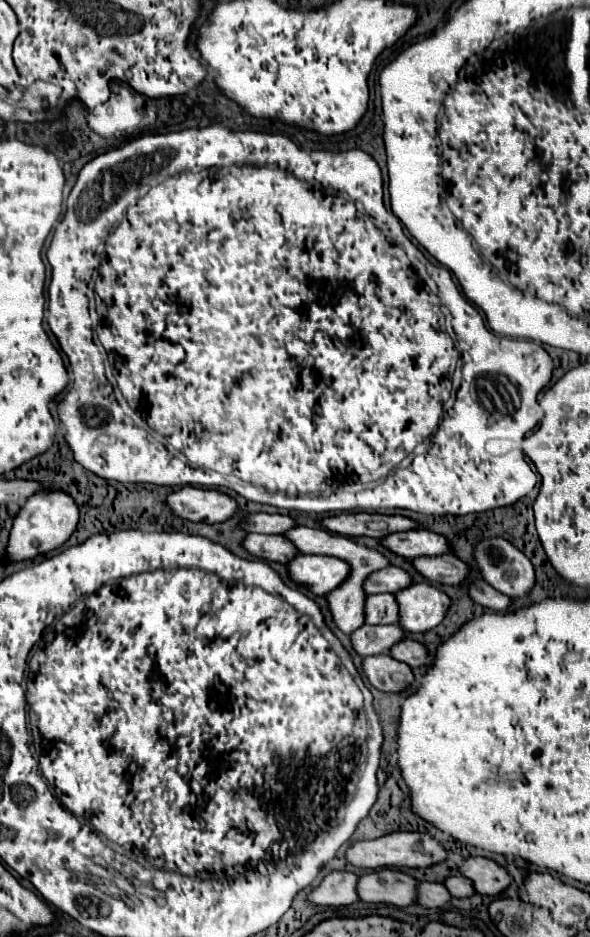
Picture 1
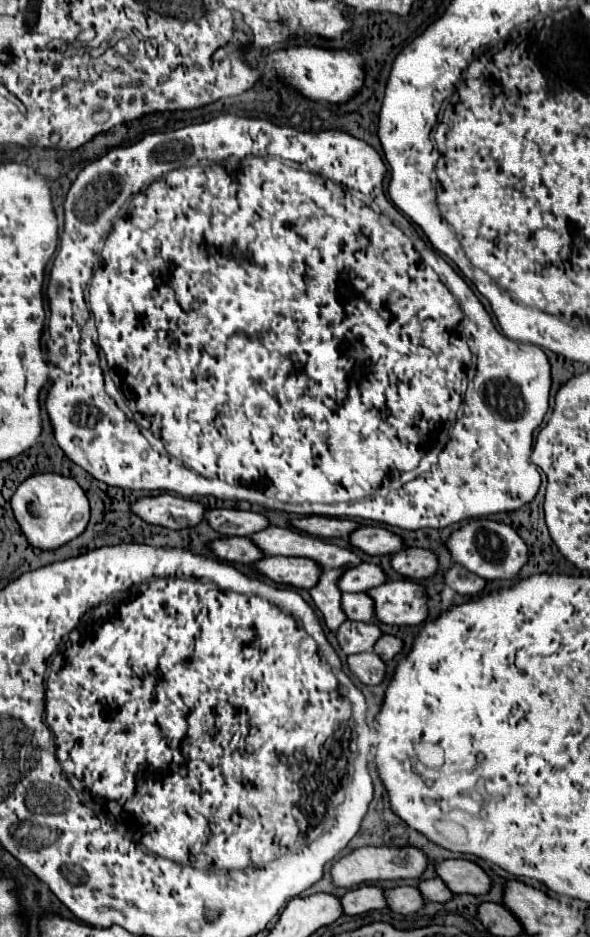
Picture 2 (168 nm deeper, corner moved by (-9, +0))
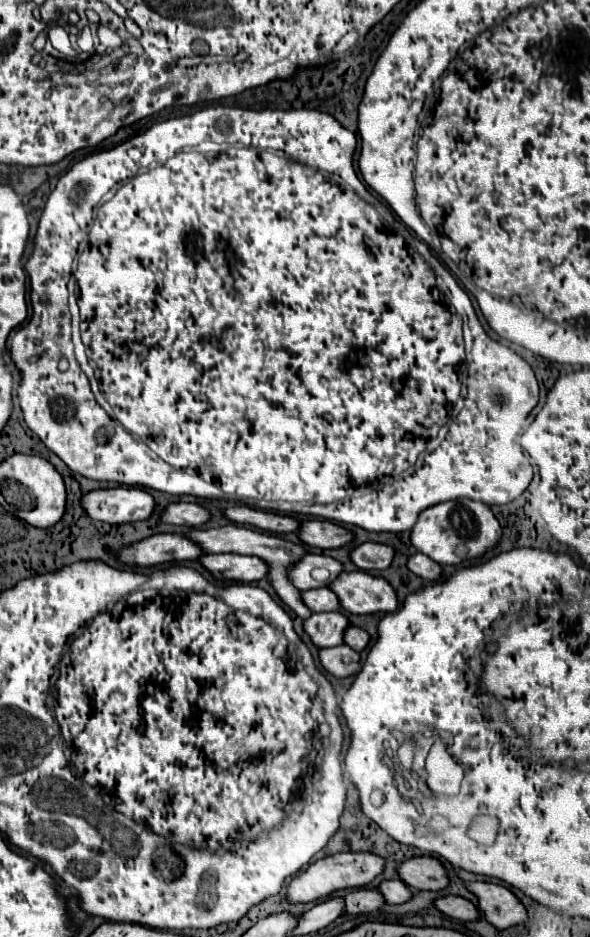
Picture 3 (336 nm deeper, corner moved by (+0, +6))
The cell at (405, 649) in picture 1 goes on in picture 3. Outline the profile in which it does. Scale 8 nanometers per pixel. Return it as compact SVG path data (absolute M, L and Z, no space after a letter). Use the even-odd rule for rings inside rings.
M350 626L350 628L346 630L346 634L344 634L344 642L346 642L350 648L354 648L356 652L362 652L362 650L370 644L370 634L368 634L366 630L362 630L362 628Z

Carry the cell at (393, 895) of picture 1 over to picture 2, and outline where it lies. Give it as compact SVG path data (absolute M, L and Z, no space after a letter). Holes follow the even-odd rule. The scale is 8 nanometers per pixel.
M359 886L349 890L341 898L341 908L345 916L359 916L367 910L379 910L385 906L387 902L383 898L383 890L377 886Z

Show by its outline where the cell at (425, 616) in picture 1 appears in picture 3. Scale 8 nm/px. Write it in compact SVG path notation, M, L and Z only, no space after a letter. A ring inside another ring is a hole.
M364 570L340 574L332 582L332 590L338 594L340 606L352 614L390 614L398 610L398 596L392 584Z

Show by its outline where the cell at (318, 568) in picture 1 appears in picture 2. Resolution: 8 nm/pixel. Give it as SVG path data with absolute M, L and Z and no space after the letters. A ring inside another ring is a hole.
M265 556L255 564L251 564L251 568L277 584L287 584L305 590L317 584L321 572L321 568L317 568L317 564L309 558L285 558L285 556Z

